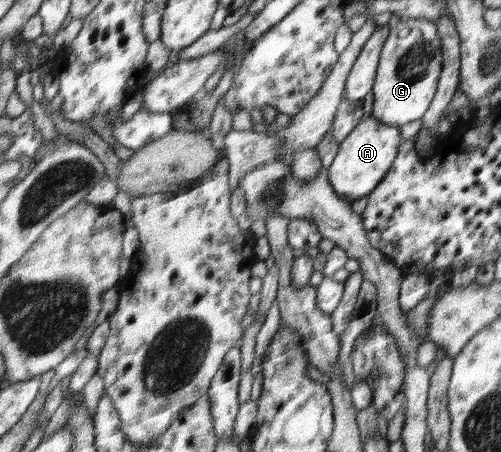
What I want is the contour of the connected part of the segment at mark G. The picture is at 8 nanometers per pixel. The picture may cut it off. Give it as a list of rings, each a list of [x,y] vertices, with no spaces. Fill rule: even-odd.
[[[424,18],[399,21],[389,31],[380,52],[371,90],[374,94],[373,117],[384,124],[399,127],[423,120],[437,94],[444,70],[445,57],[438,24]]]

